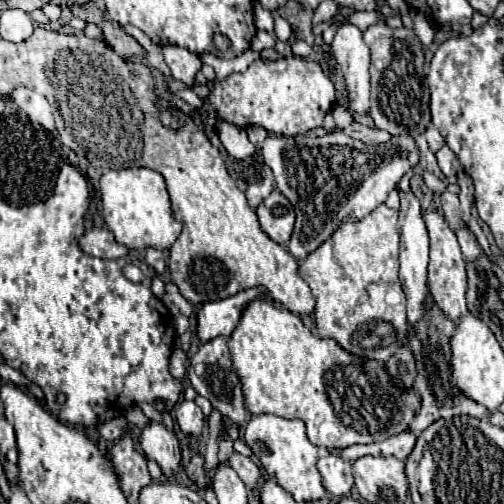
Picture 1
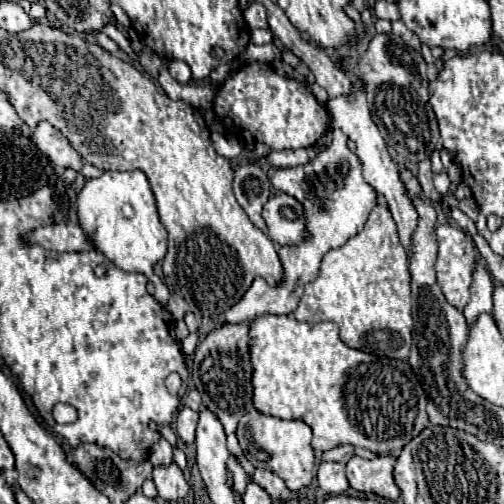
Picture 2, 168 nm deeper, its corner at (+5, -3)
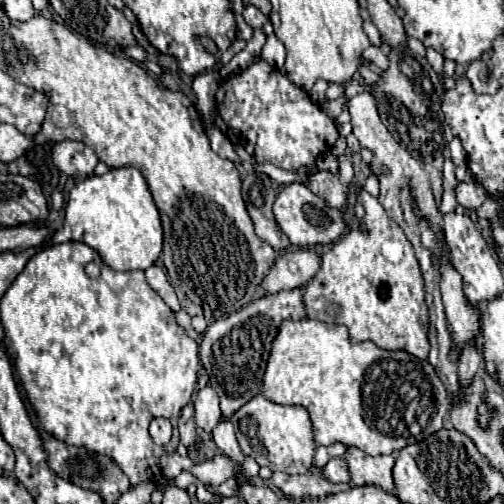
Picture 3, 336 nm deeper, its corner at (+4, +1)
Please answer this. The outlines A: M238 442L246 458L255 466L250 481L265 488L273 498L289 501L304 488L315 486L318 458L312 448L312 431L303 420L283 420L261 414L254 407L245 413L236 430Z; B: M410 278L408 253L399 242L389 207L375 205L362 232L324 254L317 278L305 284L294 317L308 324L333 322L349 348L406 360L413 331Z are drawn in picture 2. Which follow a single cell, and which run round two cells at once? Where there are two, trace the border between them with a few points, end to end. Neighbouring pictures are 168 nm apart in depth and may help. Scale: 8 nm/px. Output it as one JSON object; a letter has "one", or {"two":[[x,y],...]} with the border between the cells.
{"A":{"two":[[255,467],[262,467],[273,471],[290,490],[297,493]]},"B":"one"}

